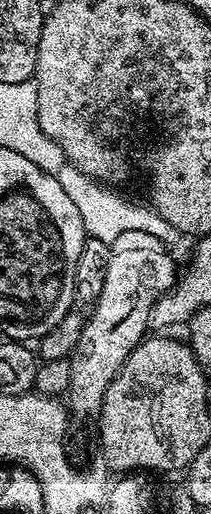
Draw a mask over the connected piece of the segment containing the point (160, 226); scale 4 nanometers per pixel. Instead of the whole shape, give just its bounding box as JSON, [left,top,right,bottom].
[57,164,177,244]

